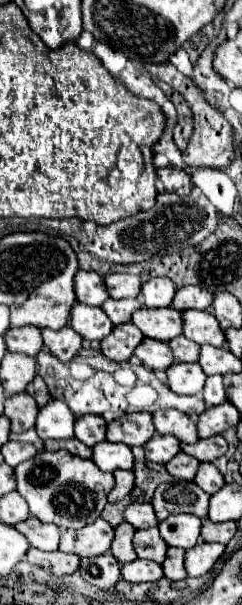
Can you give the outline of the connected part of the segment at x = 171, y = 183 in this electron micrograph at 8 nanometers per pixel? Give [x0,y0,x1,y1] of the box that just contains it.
[156,167,194,197]

